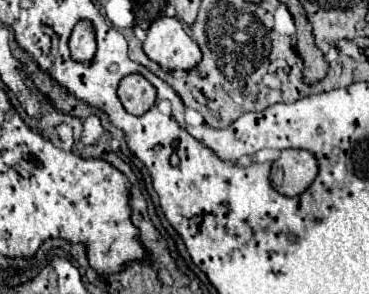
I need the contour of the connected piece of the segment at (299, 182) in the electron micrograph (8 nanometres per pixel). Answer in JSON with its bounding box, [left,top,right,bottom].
[272,150,318,196]

